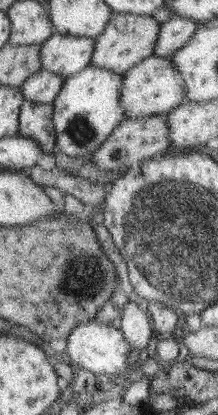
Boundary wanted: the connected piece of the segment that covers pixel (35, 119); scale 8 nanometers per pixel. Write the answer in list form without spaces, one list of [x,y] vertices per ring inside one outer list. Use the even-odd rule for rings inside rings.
[[[23,100],[19,116],[19,133],[34,139],[44,154],[55,154],[55,131],[52,123],[53,103]]]

